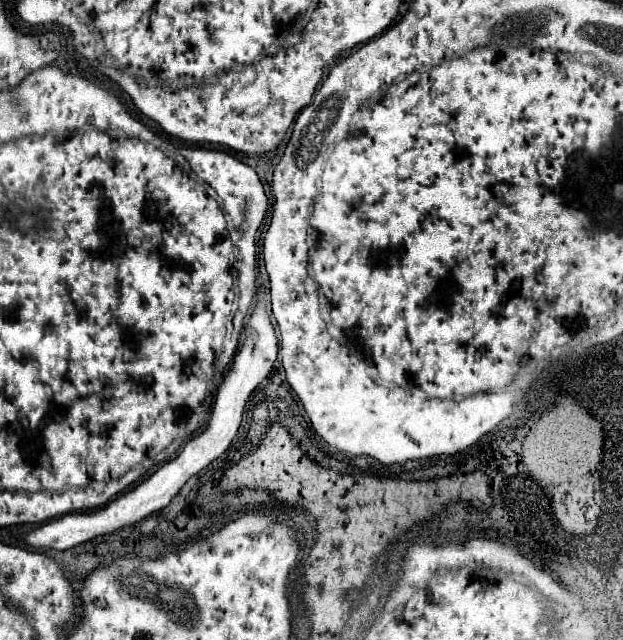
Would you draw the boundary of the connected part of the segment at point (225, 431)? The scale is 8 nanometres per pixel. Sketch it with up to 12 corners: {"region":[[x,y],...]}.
{"region":[[262,302],[182,454],[98,510],[26,536],[68,550],[166,508],[190,476],[228,450],[248,396],[278,352]]}

